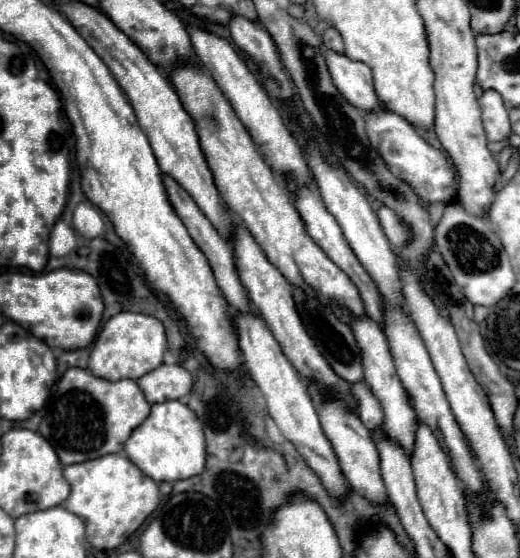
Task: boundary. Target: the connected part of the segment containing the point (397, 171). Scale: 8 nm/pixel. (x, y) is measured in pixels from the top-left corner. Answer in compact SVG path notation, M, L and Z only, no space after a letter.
M391 111L365 113L365 121L367 121L367 135L371 139L371 145L375 147L375 151L379 151L379 155L387 163L387 169L395 177L403 179L405 183L411 183L411 187L415 187L415 193L419 195L419 199L423 199L425 205L439 203L439 201L443 203L455 201L453 199L457 197L455 169L441 149L435 149L429 143L425 143L417 135L415 127L403 117L399 117L397 113L391 113Z

